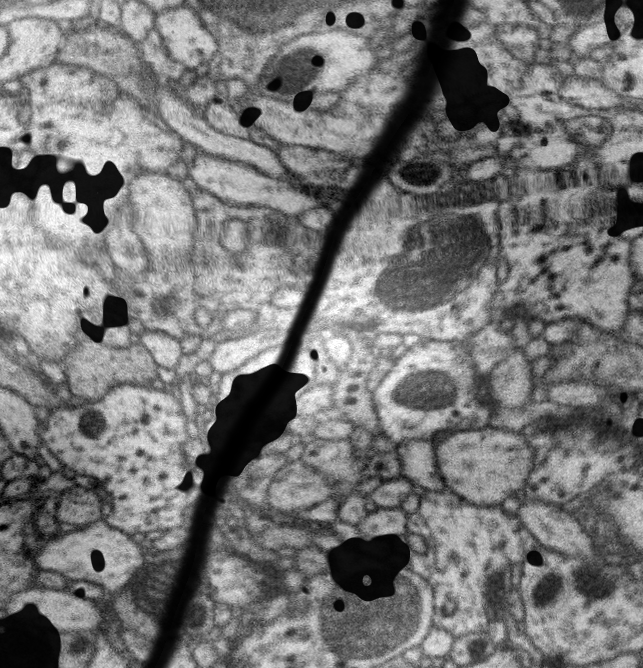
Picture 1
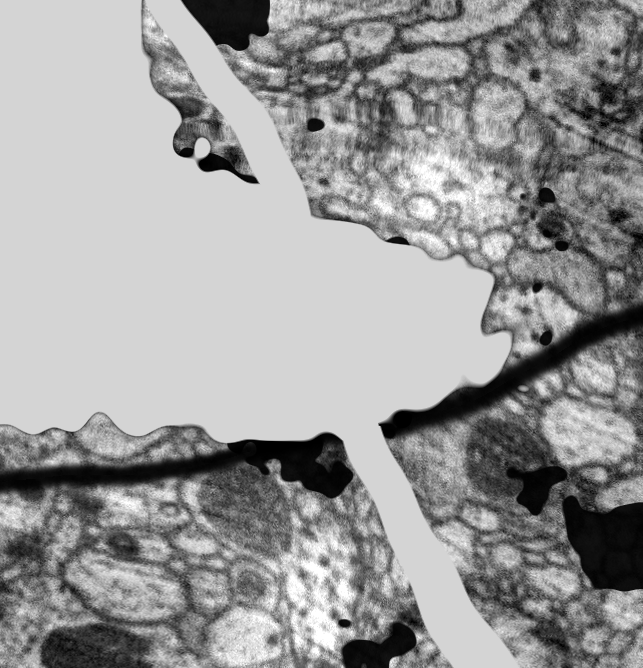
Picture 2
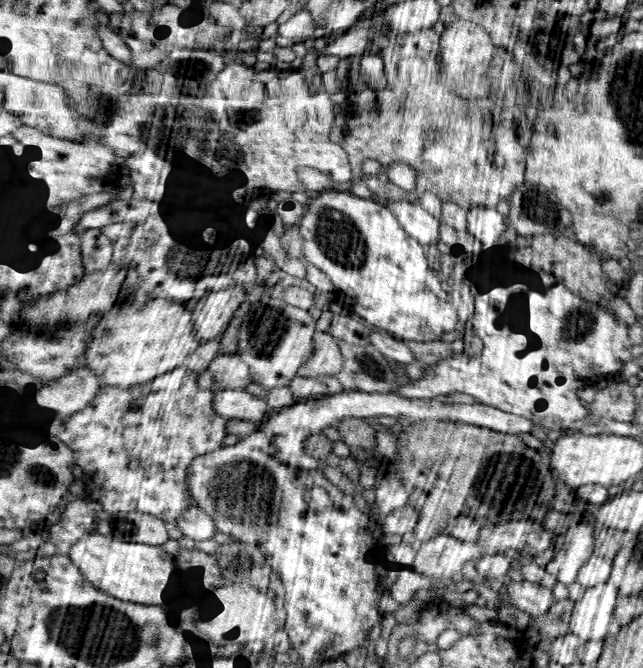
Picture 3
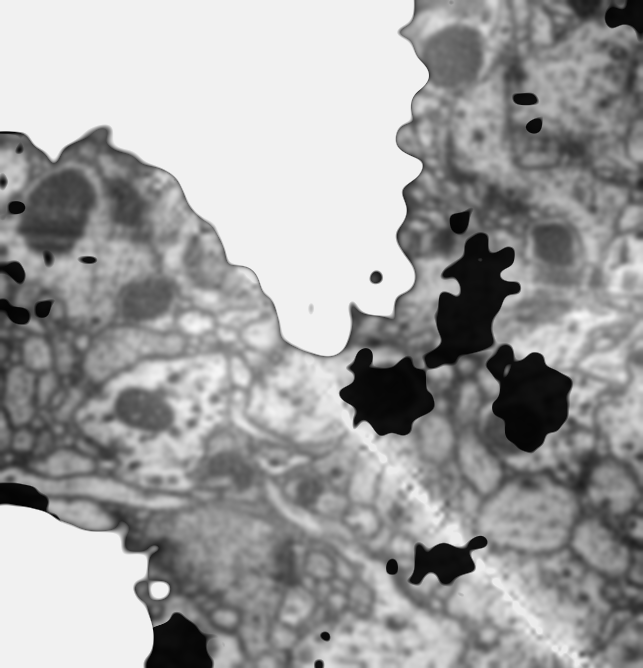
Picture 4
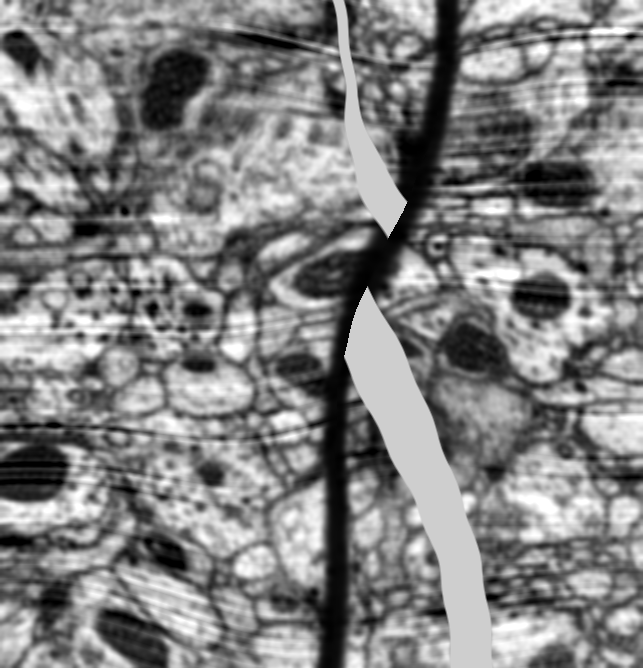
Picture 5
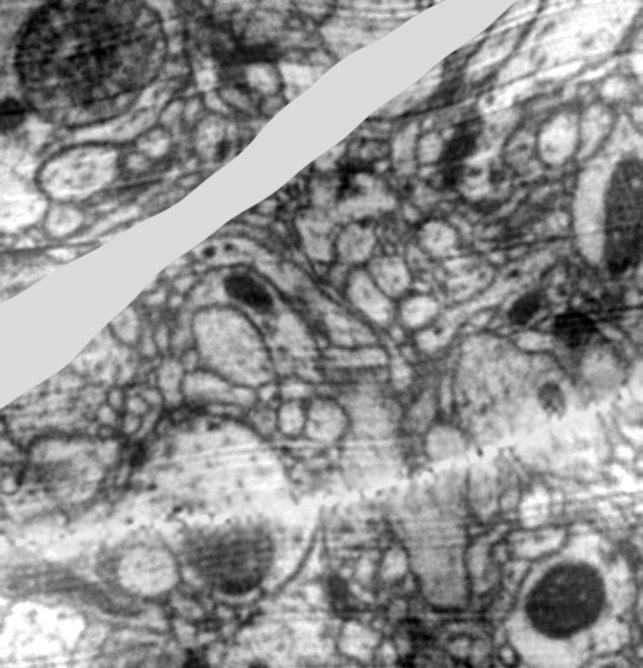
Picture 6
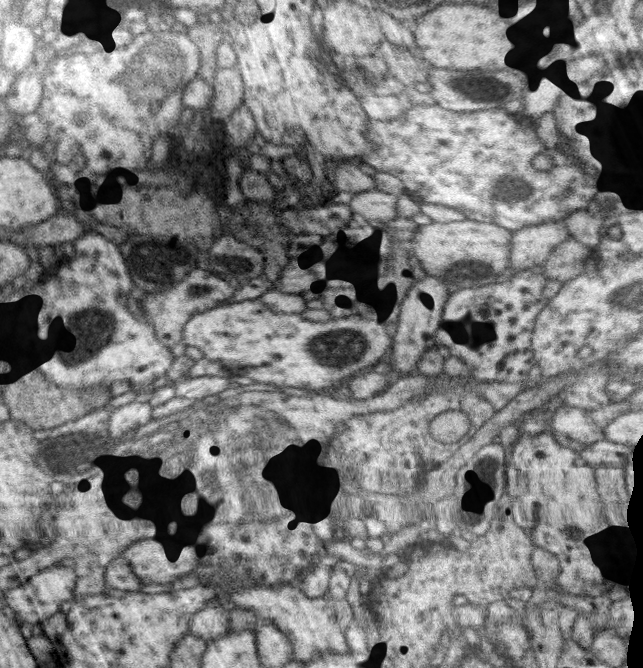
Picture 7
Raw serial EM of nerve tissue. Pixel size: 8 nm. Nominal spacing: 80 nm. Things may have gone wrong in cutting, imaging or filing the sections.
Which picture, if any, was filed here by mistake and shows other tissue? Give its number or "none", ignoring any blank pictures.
6

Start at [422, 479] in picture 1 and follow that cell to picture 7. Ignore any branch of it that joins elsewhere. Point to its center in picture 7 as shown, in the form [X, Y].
[417, 319]

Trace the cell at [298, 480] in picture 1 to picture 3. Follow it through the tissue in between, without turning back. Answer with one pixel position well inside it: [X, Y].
[327, 360]

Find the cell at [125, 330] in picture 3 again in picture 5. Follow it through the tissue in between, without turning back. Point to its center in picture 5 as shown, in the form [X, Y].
[202, 384]

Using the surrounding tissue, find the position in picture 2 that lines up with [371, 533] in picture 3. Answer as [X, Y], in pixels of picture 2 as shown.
[356, 538]

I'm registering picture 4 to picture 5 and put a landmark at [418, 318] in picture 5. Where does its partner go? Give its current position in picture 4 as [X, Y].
[275, 453]

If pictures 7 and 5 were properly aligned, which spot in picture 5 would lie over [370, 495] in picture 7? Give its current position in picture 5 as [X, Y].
[332, 119]

